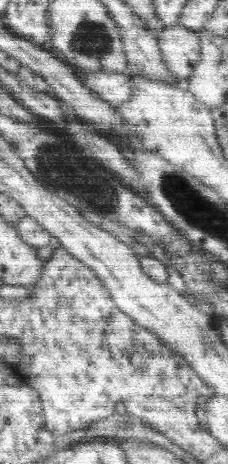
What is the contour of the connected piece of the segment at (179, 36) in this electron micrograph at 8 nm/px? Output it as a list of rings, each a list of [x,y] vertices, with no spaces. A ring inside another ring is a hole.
[[[175,24],[165,27],[157,39],[167,67],[182,82],[186,82],[200,59],[201,47],[197,32]]]

